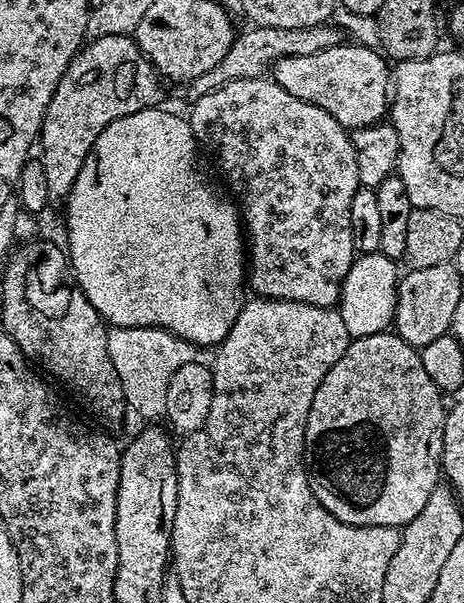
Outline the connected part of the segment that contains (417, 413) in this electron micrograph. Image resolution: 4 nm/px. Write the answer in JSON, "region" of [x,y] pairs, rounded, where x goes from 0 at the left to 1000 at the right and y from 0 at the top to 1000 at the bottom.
{"region":[[[832,546],[817,552],[800,552],[791,559],[761,562],[748,572],[739,592],[713,605],[705,625],[696,625],[696,638],[679,645],[679,665],[670,665],[670,685],[662,685],[662,705],[657,706],[657,758],[666,783],[666,803],[670,818],[731,864],[767,874],[797,874],[800,871],[825,871],[828,874],[853,874],[858,877],[909,849],[920,828],[955,794],[950,778],[950,753],[955,751],[955,705],[959,703],[961,670],[950,670],[955,650],[950,643],[929,632],[920,612],[907,597],[907,584],[888,575],[869,559],[860,559],[845,547]]]}

